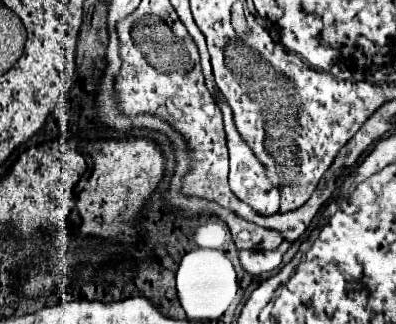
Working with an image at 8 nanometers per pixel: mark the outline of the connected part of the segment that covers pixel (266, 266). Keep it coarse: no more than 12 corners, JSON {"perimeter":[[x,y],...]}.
{"perimeter":[[291,242],[277,250],[241,250],[241,266],[259,276],[281,264]]}

